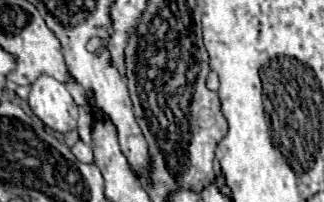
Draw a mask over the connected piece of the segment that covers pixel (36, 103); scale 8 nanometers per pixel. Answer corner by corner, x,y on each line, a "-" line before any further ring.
40,75
32,83
28,105
34,115
54,131
66,133
76,127
78,105
74,103
68,89
48,75

